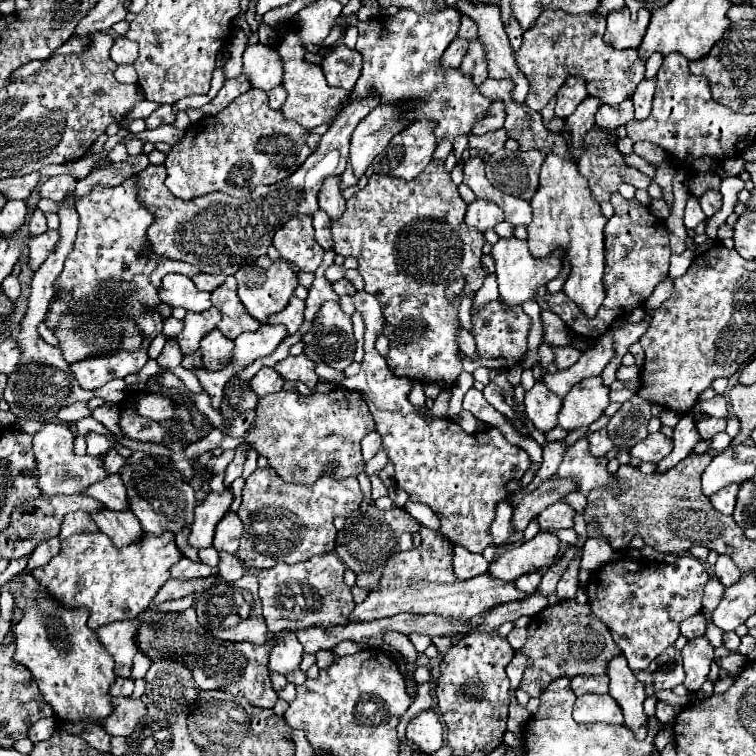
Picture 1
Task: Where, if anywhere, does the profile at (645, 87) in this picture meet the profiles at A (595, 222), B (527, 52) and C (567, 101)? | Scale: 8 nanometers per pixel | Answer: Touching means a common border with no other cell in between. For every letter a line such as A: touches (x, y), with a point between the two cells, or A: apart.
A: apart
B: touches (637, 85)
C: apart

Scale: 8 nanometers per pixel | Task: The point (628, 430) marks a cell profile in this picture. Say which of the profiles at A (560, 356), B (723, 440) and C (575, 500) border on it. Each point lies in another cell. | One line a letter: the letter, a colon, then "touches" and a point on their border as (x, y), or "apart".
A: apart
B: apart
C: apart

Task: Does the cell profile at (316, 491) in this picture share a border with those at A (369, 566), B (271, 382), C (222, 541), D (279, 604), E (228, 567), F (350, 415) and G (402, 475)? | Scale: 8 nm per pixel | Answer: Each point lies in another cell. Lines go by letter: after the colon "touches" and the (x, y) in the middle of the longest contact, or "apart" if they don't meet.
A: touches (334, 540)
B: apart
C: touches (242, 532)
D: touches (293, 563)
E: touches (241, 561)
F: touches (295, 483)
G: apart

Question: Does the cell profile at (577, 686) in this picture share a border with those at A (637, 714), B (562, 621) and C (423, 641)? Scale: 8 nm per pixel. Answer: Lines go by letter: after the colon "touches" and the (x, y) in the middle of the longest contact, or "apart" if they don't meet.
A: touches (608, 682)
B: touches (587, 675)
C: apart

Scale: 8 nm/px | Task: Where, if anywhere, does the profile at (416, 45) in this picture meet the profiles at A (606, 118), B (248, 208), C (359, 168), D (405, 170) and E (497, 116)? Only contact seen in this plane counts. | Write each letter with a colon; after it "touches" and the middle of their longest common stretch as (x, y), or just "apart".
A: apart
B: touches (362, 100)
C: touches (402, 110)
D: touches (430, 123)
E: touches (481, 119)

